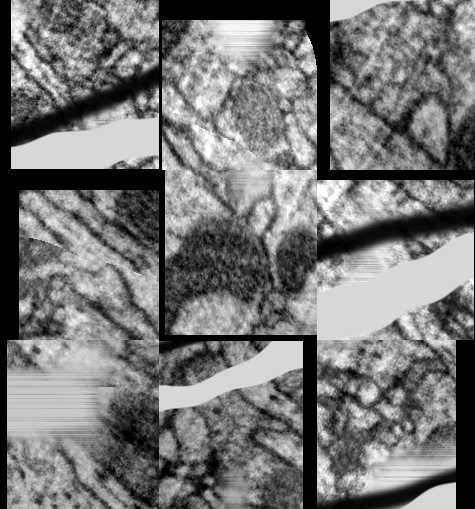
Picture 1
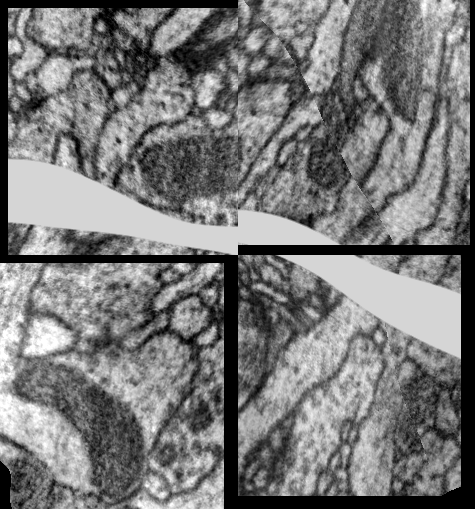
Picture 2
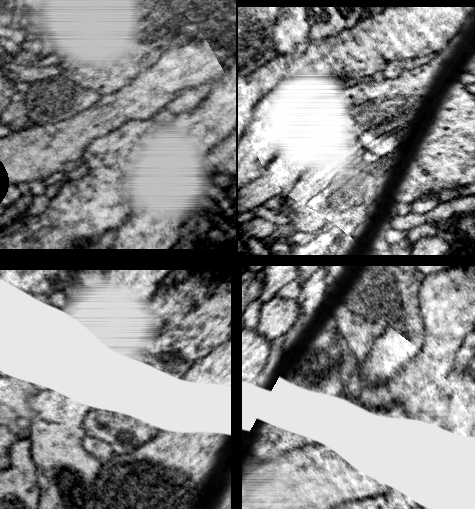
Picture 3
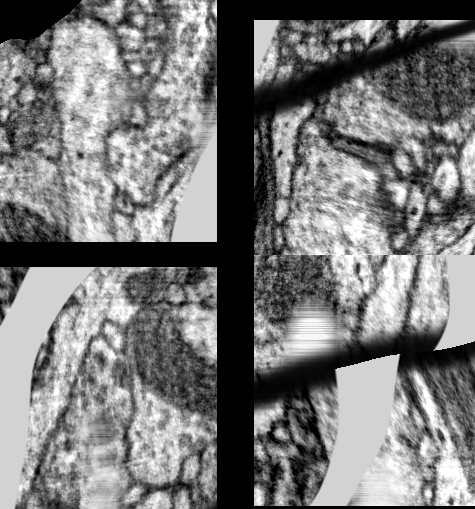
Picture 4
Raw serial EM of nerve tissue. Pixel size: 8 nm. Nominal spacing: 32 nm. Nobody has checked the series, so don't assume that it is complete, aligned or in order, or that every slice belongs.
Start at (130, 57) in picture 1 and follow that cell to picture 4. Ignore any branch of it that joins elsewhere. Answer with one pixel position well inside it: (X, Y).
(319, 53)

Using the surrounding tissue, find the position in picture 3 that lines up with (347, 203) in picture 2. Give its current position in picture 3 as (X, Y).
(314, 185)

